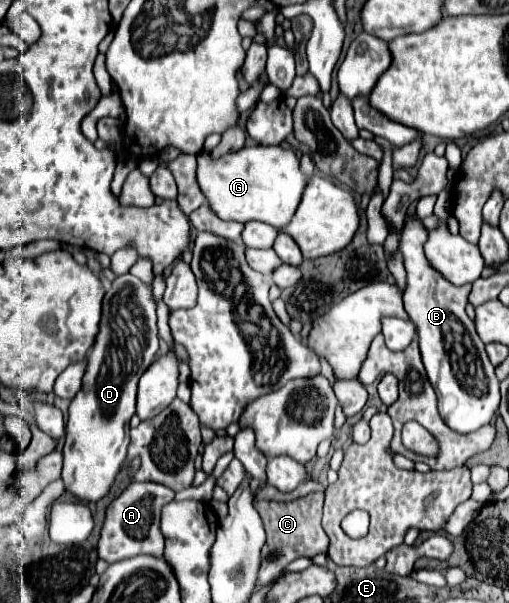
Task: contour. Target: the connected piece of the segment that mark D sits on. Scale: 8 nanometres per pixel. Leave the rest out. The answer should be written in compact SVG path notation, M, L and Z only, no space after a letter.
M131 274L117 276L111 282L111 288L103 296L99 332L93 342L93 348L85 358L87 370L83 376L83 386L69 404L69 418L65 428L67 434L63 446L63 456L65 456L63 482L65 482L65 490L75 494L77 498L97 502L109 492L117 472L121 470L129 446L129 420L135 414L137 382L141 374L147 370L147 366L153 364L157 350L159 350L159 332L157 332L157 314L155 314L151 286Z

